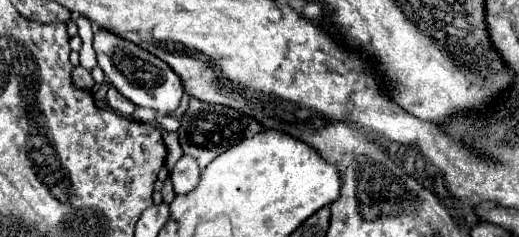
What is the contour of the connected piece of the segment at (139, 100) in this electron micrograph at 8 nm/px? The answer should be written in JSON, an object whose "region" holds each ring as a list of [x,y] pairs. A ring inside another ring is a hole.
{"region":[[[98,28],[94,32],[94,50],[96,50],[96,58],[98,58],[98,66],[104,70],[108,82],[124,96],[128,98],[134,106],[146,106],[152,108],[160,114],[172,114],[182,96],[184,96],[184,88],[182,88],[182,80],[180,76],[166,64],[162,62],[158,56],[150,54],[148,50],[120,38],[118,34]]]}

